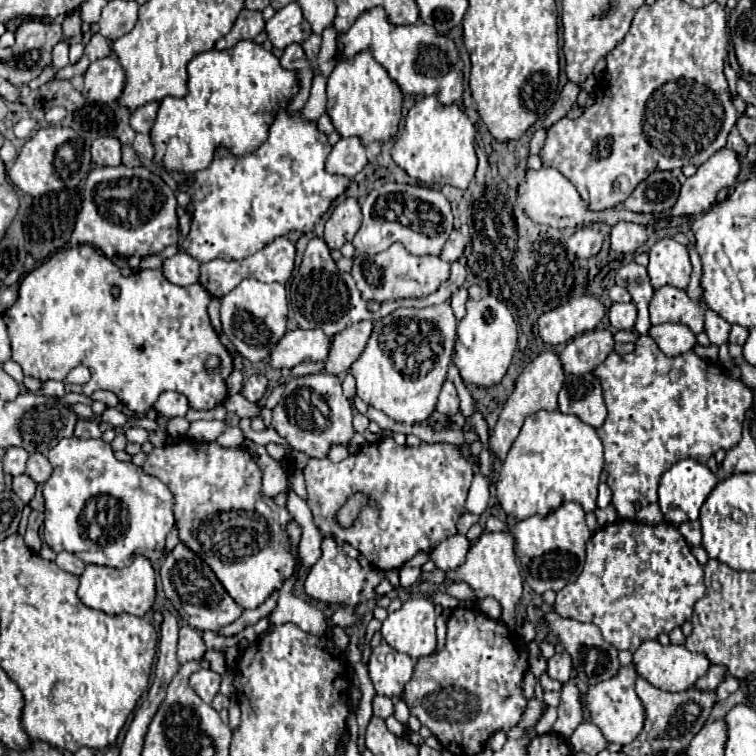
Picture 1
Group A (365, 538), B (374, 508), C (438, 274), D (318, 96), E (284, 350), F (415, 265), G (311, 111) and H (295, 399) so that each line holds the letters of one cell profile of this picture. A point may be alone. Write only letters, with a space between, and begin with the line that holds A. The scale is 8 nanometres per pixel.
A B
C F
D G
E
H

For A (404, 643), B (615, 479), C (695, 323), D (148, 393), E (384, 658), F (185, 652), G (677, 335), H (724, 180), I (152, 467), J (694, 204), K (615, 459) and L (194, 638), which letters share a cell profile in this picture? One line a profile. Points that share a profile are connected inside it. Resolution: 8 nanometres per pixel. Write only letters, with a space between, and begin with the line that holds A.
A
B K
C
D
E
F L
G
H J
I

